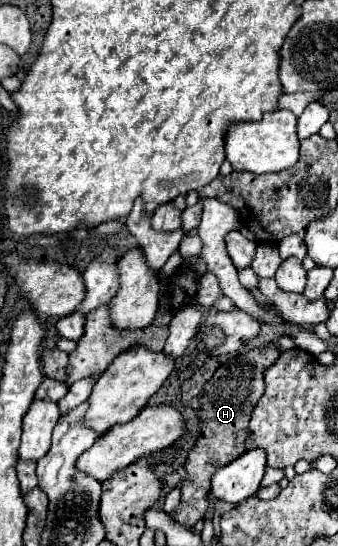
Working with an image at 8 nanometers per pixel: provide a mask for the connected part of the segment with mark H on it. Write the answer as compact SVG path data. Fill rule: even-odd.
M268 342L262 348L236 354L226 364L222 364L214 372L212 380L206 384L204 396L200 398L202 422L204 422L202 436L198 438L196 446L188 454L188 462L186 462L188 478L182 486L182 500L178 508L170 514L174 522L192 528L198 520L202 520L208 508L210 478L218 468L230 464L232 460L236 460L240 454L246 452L244 440L248 436L248 420L256 402L264 394L264 372L278 360L280 354L282 350L274 342Z

